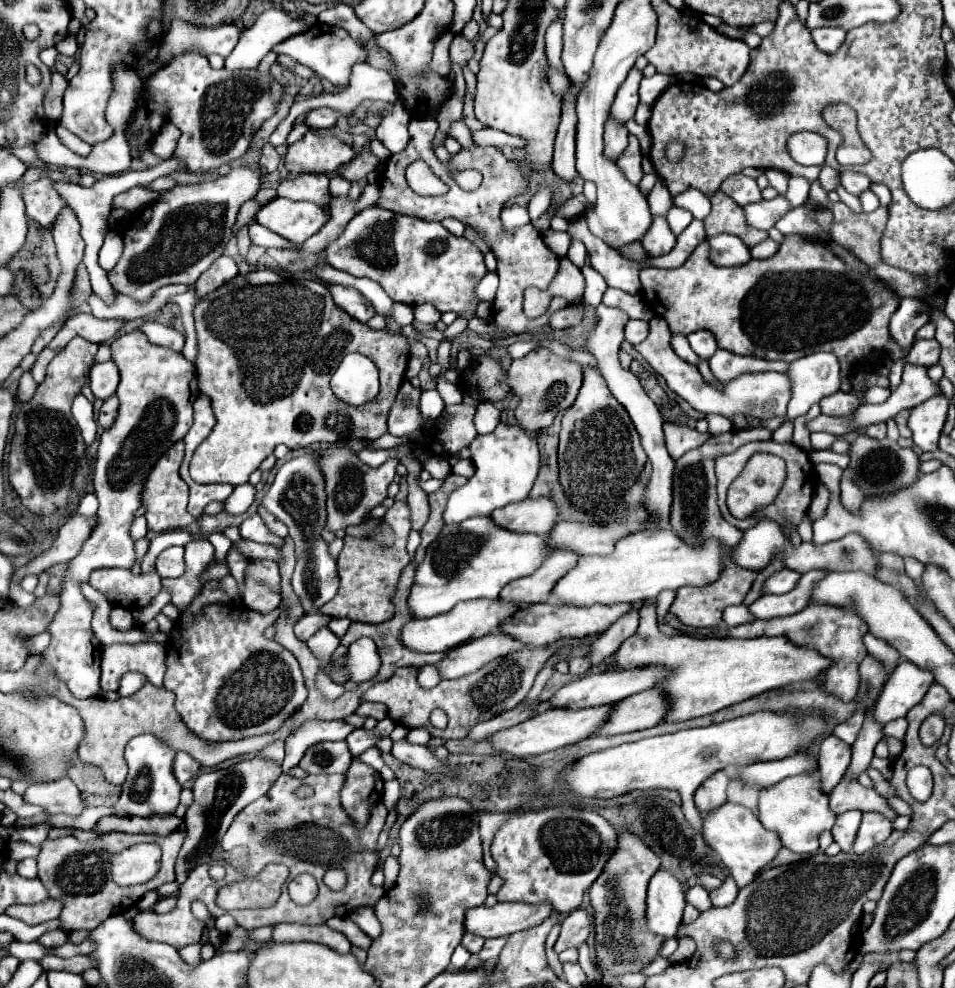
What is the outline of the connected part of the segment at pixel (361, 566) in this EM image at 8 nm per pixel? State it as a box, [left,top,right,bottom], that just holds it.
[319,501,411,623]

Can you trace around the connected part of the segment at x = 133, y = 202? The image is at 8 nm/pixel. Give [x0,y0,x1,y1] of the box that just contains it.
[113,187,157,211]

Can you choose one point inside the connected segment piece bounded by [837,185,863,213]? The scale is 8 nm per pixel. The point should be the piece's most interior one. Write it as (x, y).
(851, 201)

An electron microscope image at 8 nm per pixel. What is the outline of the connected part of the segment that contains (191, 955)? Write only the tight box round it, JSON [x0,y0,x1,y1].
[179,943,201,965]

